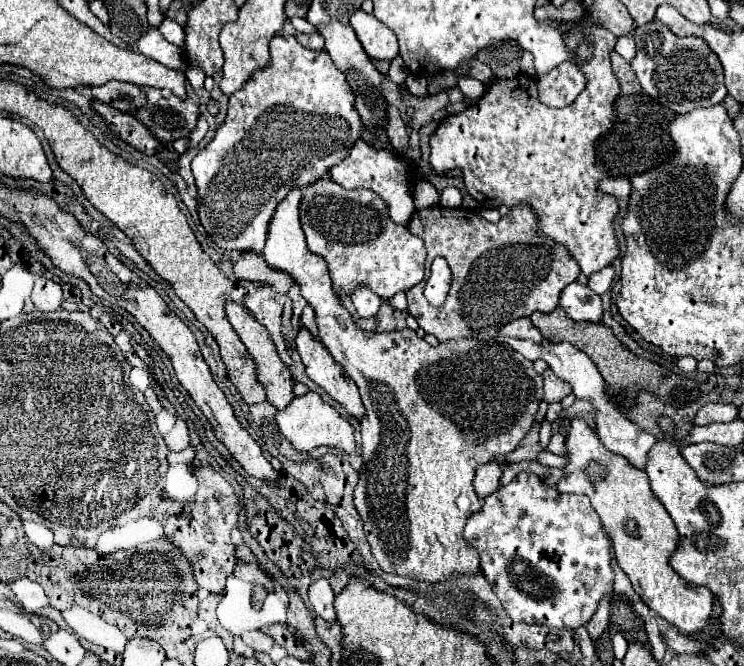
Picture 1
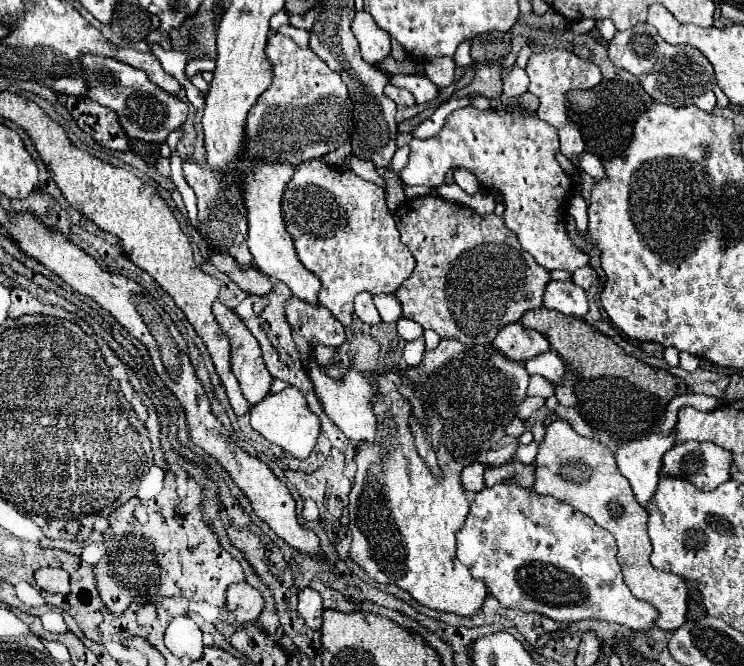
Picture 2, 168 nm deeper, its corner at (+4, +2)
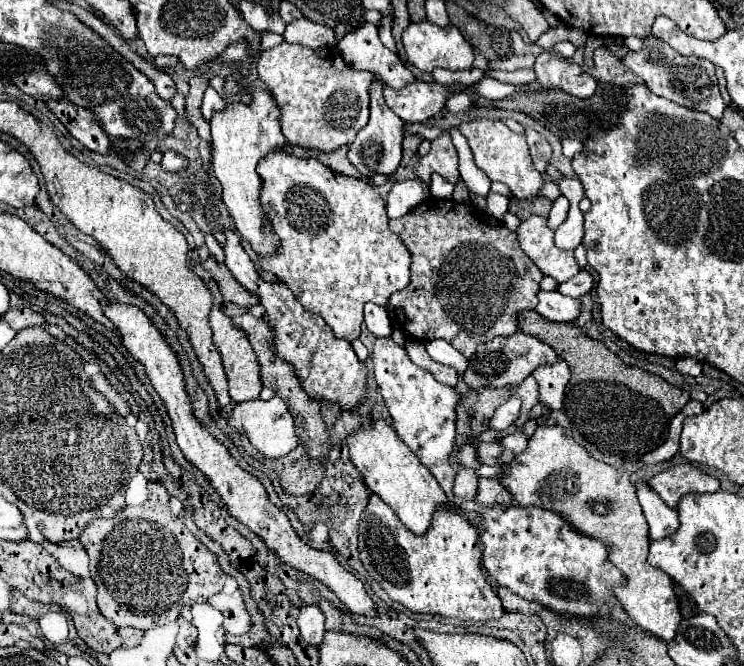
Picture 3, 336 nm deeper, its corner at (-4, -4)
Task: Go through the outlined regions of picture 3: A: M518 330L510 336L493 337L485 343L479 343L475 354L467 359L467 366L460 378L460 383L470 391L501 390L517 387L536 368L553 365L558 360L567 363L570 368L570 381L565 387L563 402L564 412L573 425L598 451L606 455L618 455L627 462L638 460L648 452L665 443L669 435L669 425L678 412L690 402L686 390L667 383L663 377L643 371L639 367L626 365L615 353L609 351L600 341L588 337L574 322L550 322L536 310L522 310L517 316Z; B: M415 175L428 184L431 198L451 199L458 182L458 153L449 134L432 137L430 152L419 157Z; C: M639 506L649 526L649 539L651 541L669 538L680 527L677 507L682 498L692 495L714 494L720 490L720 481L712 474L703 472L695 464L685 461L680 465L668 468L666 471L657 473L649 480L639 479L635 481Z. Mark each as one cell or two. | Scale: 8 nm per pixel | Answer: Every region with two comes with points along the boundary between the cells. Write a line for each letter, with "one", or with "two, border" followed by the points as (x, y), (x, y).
A: two, border (518, 330), (545, 342), (559, 359)
B: two, border (428, 184), (429, 178), (434, 173), (442, 174), (454, 184)
C: two, border (646, 480), (657, 496), (668, 506), (676, 510)

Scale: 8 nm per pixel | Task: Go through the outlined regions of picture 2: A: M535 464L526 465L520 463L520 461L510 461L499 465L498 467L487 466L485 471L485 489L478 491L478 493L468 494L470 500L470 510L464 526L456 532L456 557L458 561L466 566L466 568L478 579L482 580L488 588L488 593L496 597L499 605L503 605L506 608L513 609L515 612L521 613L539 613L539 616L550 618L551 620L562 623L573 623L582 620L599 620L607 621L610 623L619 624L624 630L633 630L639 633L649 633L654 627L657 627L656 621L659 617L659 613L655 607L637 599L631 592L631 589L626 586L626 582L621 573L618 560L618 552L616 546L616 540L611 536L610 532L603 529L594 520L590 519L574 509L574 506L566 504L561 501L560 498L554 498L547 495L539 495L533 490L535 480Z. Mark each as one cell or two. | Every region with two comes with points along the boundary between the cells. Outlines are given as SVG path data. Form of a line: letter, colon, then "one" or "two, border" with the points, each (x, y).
A: two, border (485, 487), (509, 482), (532, 488)

